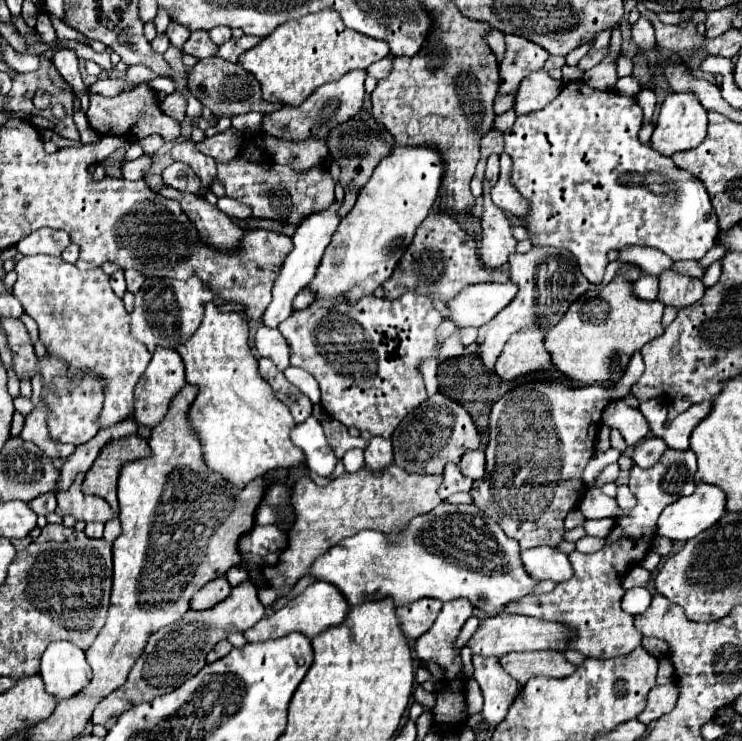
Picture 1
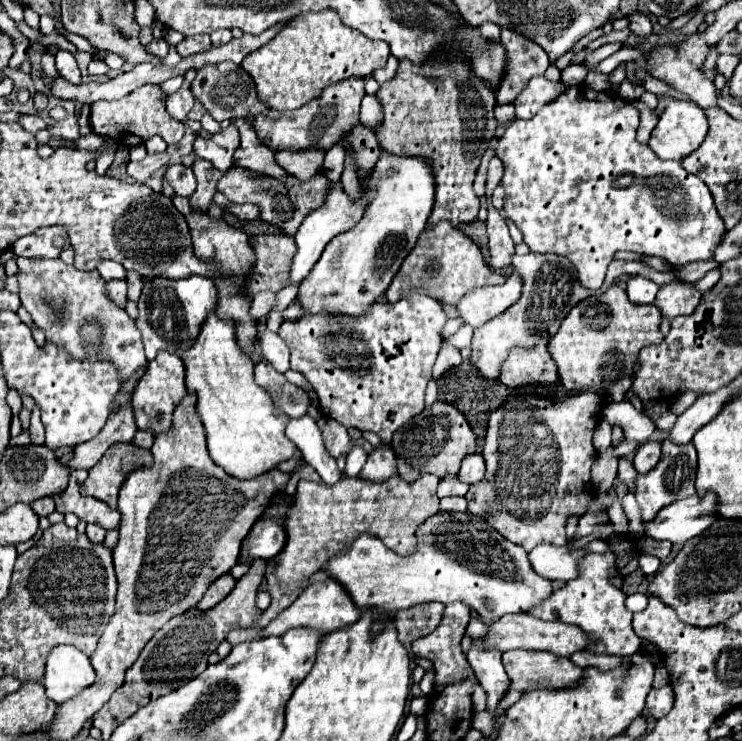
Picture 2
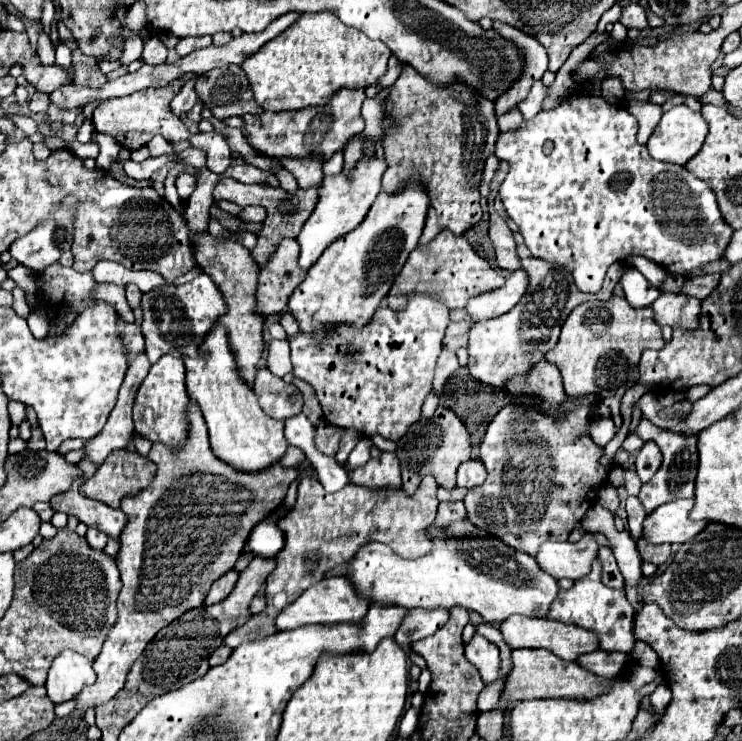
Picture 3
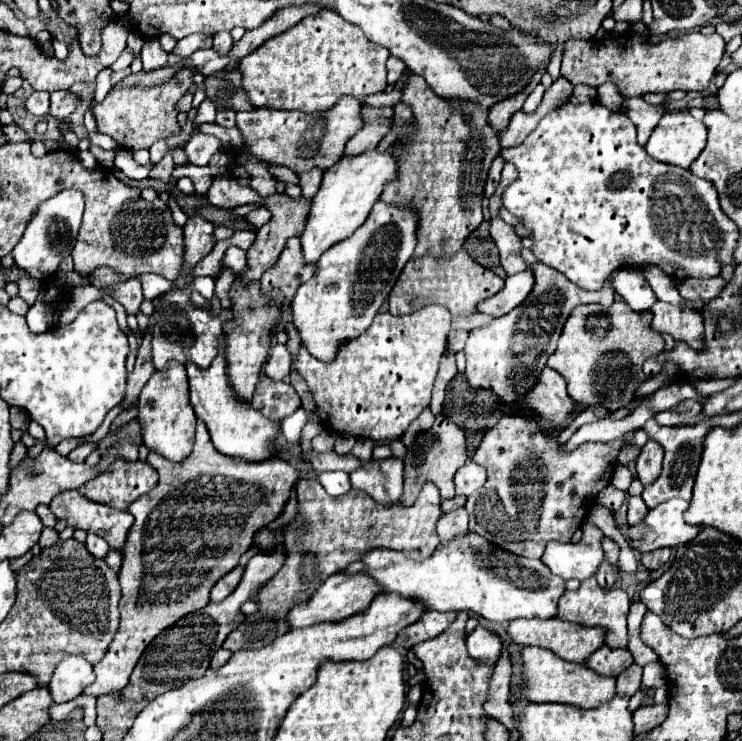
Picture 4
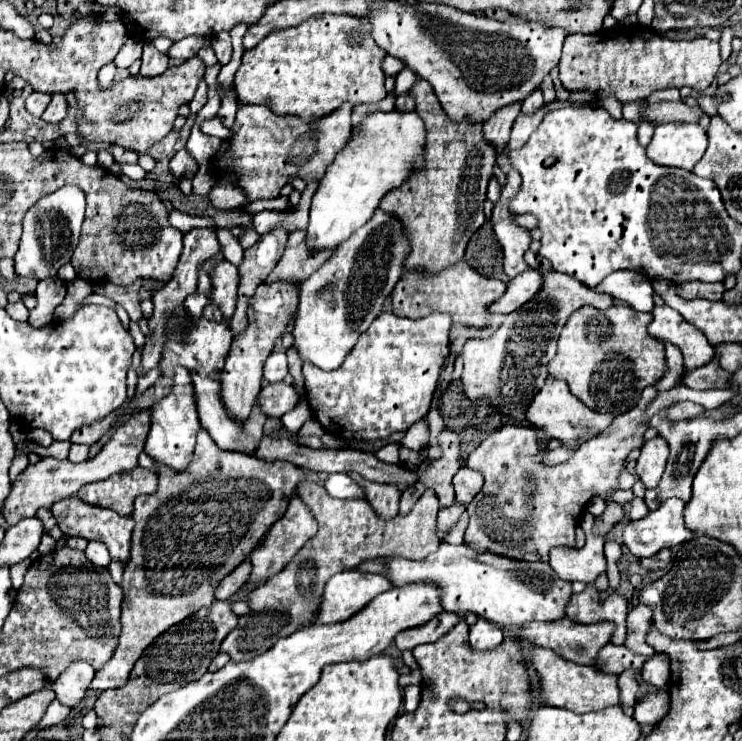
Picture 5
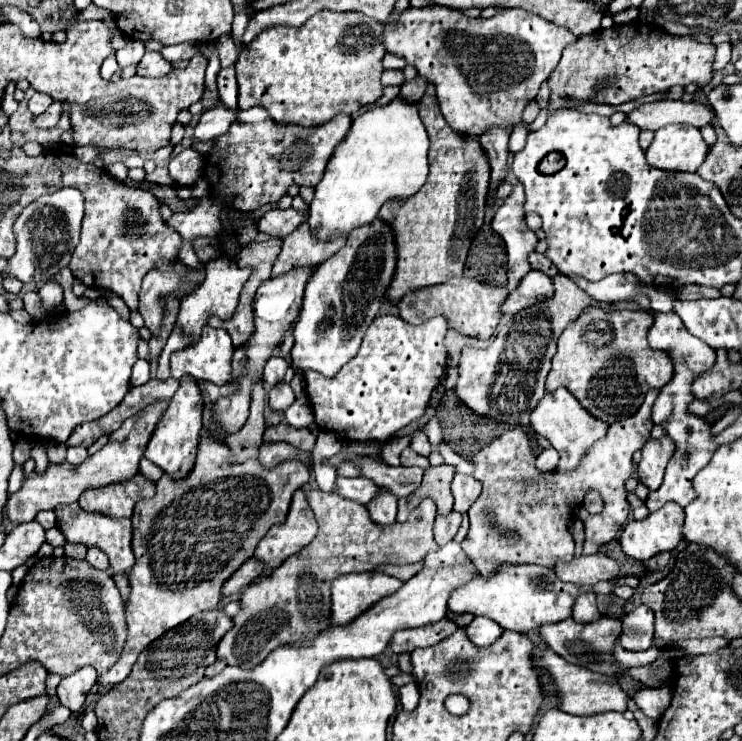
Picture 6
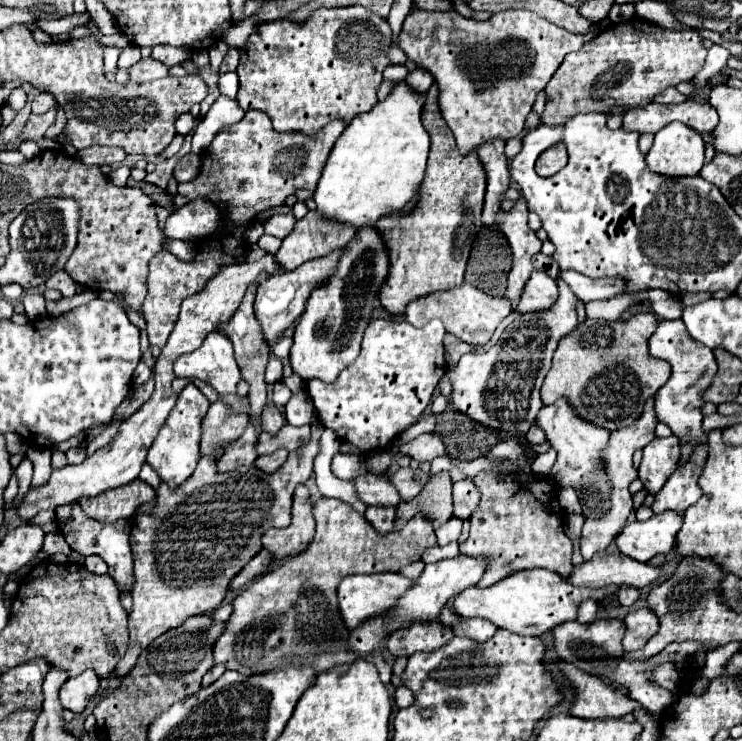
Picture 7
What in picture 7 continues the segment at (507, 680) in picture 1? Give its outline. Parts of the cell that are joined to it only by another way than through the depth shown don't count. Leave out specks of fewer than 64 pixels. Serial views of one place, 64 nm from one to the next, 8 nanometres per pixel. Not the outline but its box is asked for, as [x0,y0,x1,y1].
[450,618,496,642]

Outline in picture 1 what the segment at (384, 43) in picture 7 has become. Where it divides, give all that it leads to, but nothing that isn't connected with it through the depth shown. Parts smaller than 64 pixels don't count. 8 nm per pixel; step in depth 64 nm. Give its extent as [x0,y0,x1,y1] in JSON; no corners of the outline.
[240,10,390,106]

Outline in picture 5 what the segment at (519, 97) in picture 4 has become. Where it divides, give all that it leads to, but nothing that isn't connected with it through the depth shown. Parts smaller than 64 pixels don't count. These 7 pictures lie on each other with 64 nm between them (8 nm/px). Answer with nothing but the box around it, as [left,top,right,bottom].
[482,104,520,156]

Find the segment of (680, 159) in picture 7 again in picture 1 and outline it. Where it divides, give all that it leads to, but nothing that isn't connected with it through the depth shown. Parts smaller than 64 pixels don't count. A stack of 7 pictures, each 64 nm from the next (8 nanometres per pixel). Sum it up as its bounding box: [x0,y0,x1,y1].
[650,92,708,156]

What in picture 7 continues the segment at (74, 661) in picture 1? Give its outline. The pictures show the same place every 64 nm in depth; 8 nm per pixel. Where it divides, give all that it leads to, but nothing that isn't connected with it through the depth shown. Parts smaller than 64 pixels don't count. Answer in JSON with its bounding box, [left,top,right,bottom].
[60,670,100,712]

